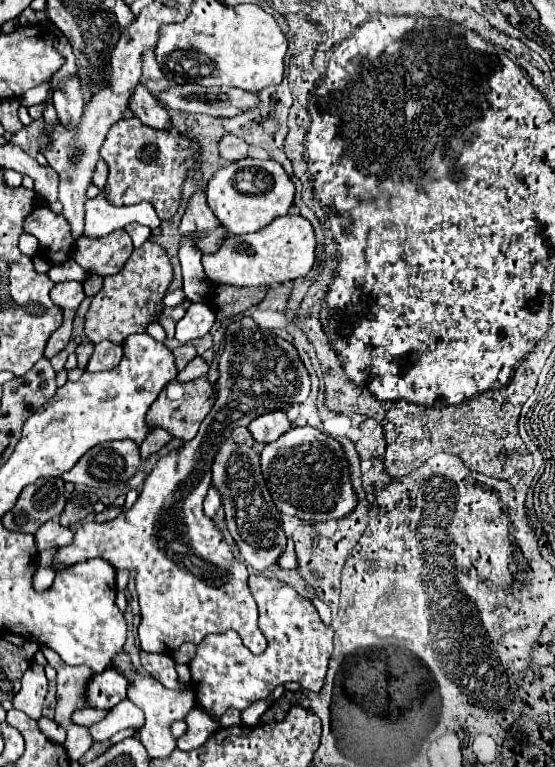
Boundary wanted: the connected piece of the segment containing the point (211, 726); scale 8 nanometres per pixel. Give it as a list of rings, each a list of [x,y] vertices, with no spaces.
[[[193,708],[186,715],[186,723],[188,723],[188,731],[186,731],[186,735],[182,735],[178,739],[178,749],[182,749],[182,751],[202,747],[208,741],[208,737],[214,731],[218,731],[218,727],[220,727],[216,719],[212,719],[210,715],[199,708]]]

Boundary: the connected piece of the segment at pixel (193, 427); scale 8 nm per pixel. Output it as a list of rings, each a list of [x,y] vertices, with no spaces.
[[[200,377],[186,383],[184,395],[176,401],[168,399],[166,393],[162,391],[158,399],[150,405],[146,421],[148,425],[166,429],[170,435],[186,443],[192,439],[192,435],[198,433],[198,427],[212,409],[214,401],[216,401],[214,385],[206,377]]]

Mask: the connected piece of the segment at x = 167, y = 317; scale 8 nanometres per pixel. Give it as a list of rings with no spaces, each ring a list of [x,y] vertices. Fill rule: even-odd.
[[[184,299],[184,303],[180,303],[176,307],[164,307],[164,311],[162,311],[162,315],[160,315],[158,321],[164,327],[168,339],[174,337],[174,327],[180,321],[180,317],[184,317],[184,313],[188,311],[188,307],[190,307],[190,299]]]

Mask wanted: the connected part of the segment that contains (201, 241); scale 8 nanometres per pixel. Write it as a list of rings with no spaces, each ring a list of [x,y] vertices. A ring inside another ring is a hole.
[[[196,191],[196,195],[190,199],[188,209],[180,223],[180,233],[184,237],[194,237],[194,247],[202,251],[204,255],[216,253],[222,247],[222,241],[228,237],[228,231],[218,223],[214,213],[210,211],[206,203],[204,191]]]

